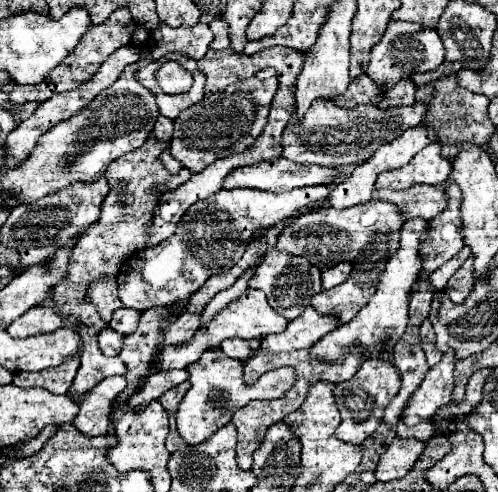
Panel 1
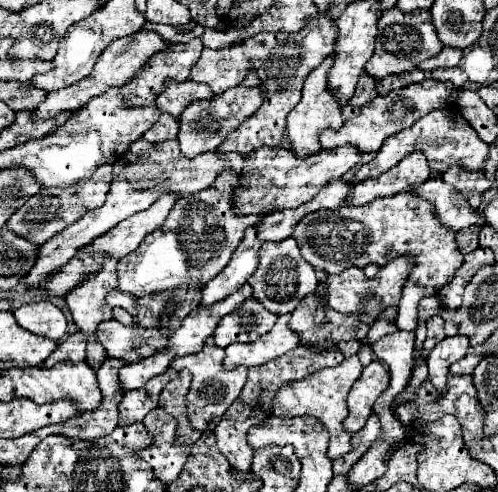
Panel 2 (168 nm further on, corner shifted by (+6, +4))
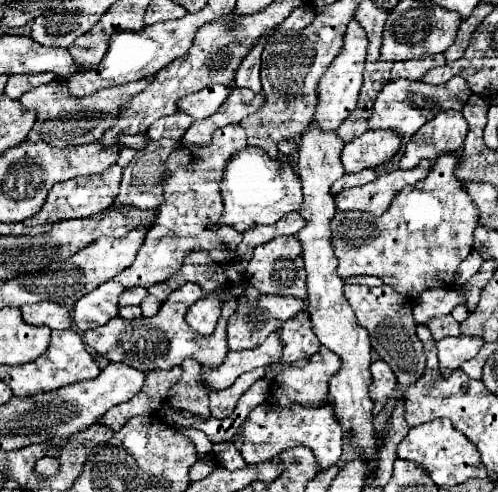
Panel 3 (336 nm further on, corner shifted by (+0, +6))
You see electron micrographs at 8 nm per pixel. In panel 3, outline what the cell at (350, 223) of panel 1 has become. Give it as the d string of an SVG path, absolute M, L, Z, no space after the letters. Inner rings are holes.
M444 154L440 156L428 176L420 184L412 184L402 188L396 194L390 208L380 218L368 218L368 214L352 212L352 214L336 214L332 220L334 232L334 250L340 262L340 278L356 276L356 274L370 274L382 278L384 284L392 286L398 294L406 296L408 300L416 300L422 290L432 286L448 288L452 284L454 272L458 264L472 252L474 246L474 228L478 226L480 210L468 198L464 190L464 182L454 176L454 170L460 164L460 156Z

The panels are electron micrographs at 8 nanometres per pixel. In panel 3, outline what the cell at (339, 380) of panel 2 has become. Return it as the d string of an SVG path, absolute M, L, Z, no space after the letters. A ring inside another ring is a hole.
M326 346L308 358L304 368L286 368L272 382L272 396L280 406L300 402L304 406L322 406L328 398L328 378L340 368L340 358Z

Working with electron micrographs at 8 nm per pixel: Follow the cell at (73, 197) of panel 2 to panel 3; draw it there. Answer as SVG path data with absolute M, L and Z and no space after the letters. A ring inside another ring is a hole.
M112 166L104 174L96 174L96 178L70 178L68 182L60 182L60 186L52 188L52 194L48 194L48 202L44 204L44 210L36 218L26 218L22 224L36 226L36 224L54 224L60 220L72 220L72 218L86 218L96 212L106 210L118 196L122 178L122 168Z

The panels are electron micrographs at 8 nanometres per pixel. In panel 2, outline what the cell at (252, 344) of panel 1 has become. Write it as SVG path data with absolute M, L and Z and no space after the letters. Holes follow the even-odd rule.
M250 298L246 300L246 304L242 304L242 308L238 308L236 312L220 320L214 332L214 342L220 348L226 348L234 342L254 342L262 334L272 330L272 326L276 324L276 318L278 316L266 312L266 308L258 304L258 300Z

